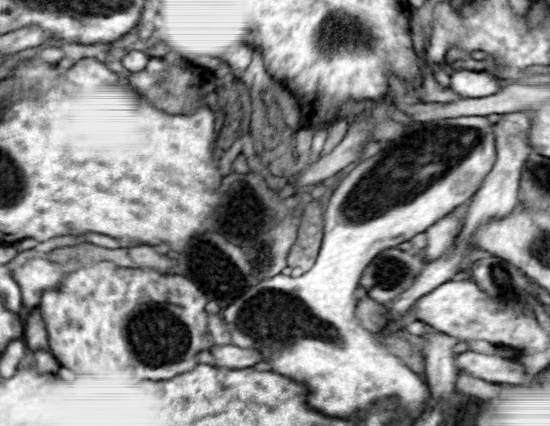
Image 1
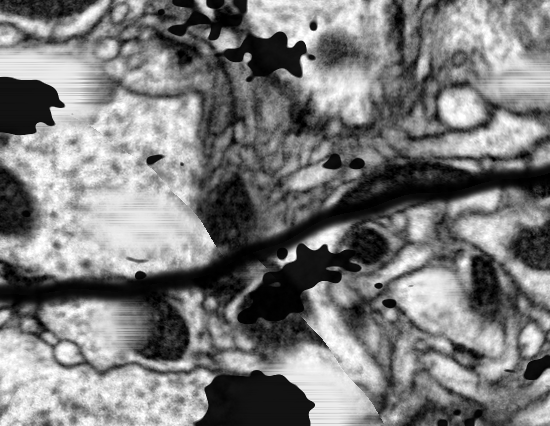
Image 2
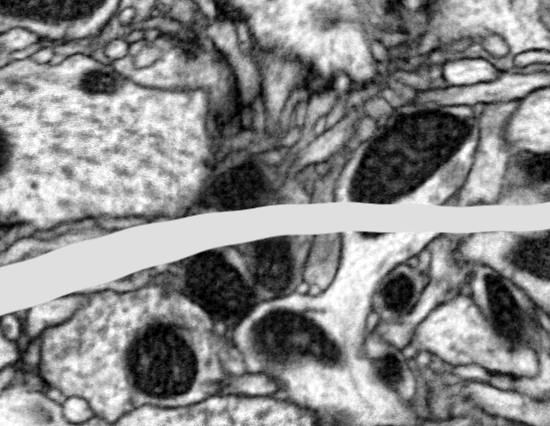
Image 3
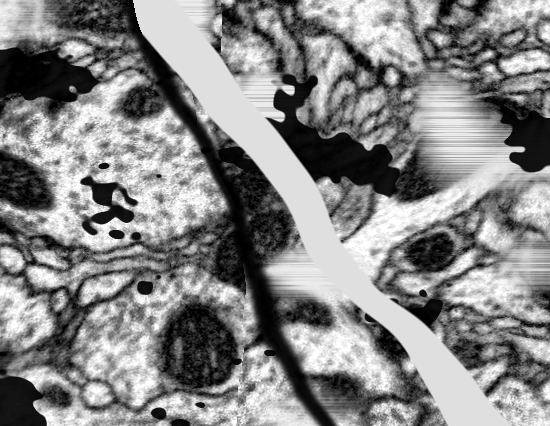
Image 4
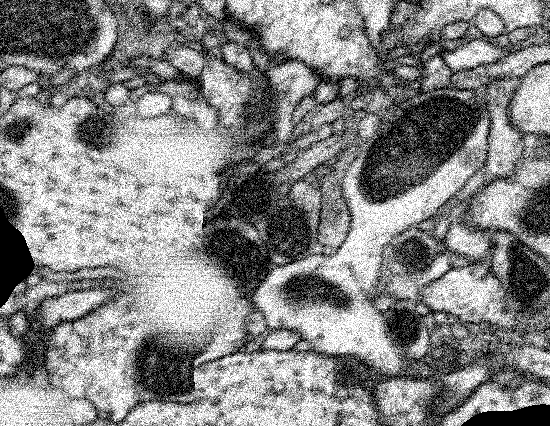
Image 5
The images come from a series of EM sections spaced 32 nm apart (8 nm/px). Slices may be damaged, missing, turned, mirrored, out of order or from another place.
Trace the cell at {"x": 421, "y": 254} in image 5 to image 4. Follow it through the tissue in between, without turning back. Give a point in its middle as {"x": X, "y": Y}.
{"x": 432, "y": 249}

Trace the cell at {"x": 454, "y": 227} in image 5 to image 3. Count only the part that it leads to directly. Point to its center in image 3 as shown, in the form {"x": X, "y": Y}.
{"x": 443, "y": 265}

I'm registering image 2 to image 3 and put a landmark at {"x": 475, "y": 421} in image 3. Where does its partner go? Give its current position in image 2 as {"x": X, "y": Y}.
{"x": 433, "y": 393}

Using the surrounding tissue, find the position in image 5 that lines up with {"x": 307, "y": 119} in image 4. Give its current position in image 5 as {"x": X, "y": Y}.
{"x": 272, "y": 136}

